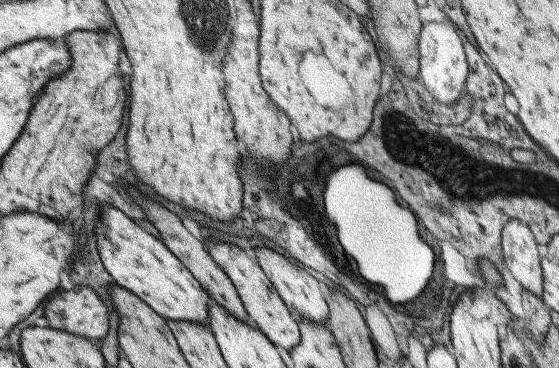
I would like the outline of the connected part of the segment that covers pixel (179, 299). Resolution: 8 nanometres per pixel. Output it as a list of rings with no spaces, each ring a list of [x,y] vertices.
[[[105,204],[102,206],[102,209],[103,223],[102,225],[96,227],[94,232],[94,235],[97,237],[97,250],[99,251],[99,255],[101,256],[105,269],[112,275],[112,277],[114,277],[117,283],[120,283],[122,287],[129,289],[132,293],[139,295],[145,303],[148,303],[148,305],[150,305],[150,307],[158,313],[158,315],[164,316],[167,320],[173,319],[184,320],[186,322],[198,322],[207,326],[210,316],[210,313],[206,313],[206,309],[208,309],[208,295],[202,291],[202,285],[198,282],[198,280],[193,277],[190,272],[188,272],[187,265],[184,264],[183,261],[176,256],[166,244],[163,243],[163,240],[160,237],[152,235],[151,232],[144,231],[141,225],[134,223],[131,216],[126,215],[120,208],[114,207],[110,204]]]

